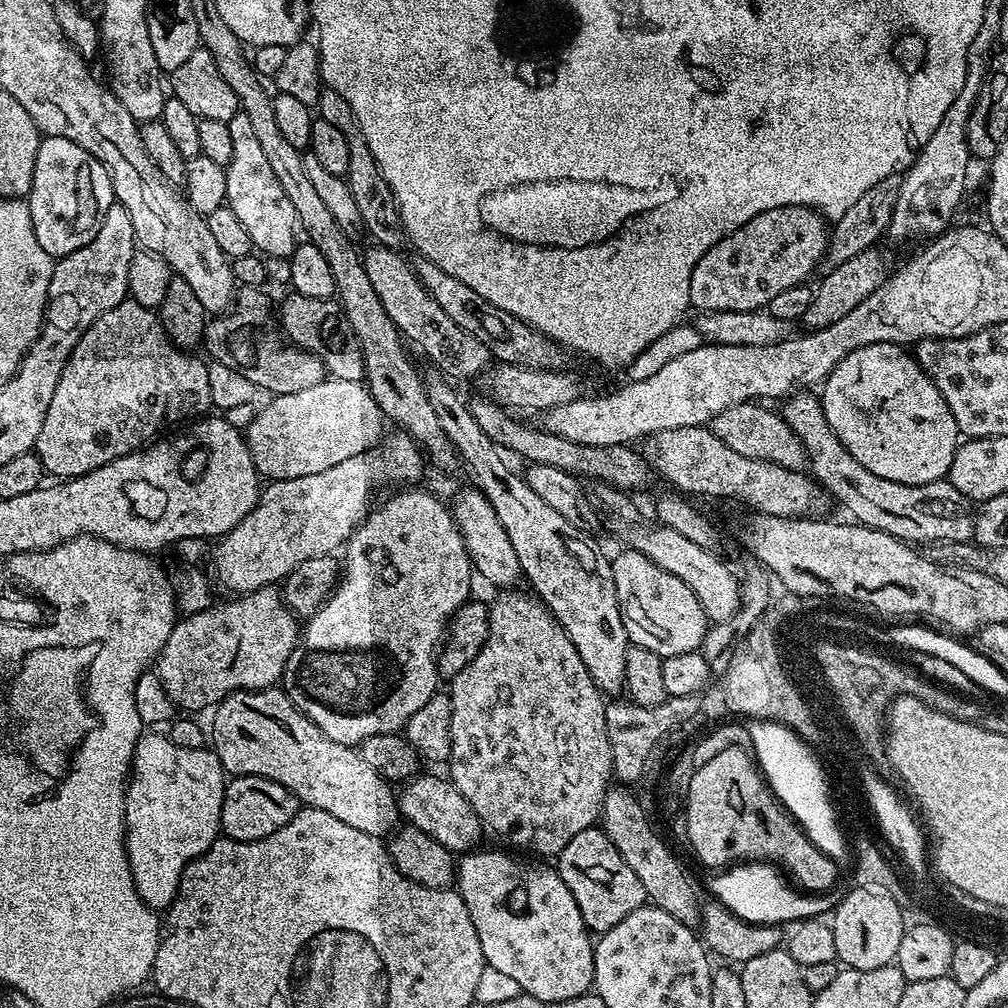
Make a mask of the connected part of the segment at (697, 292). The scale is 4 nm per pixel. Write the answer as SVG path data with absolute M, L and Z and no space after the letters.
M782 206L778 210L766 210L766 214L758 214L758 218L750 218L746 226L738 226L734 234L722 238L702 258L698 258L698 266L694 266L694 274L690 274L689 305L697 308L697 313L720 311L761 311L767 309L770 298L782 294L782 290L790 290L790 286L805 283L815 268L821 267L824 252L828 248L829 225L815 208L806 206Z

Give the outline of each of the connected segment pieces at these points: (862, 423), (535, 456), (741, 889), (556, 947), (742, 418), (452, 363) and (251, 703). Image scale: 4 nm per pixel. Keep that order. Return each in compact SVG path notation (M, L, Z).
M862 346L834 366L826 387L826 422L870 474L903 484L925 484L947 477L962 437L946 398L907 347Z
M485 395L468 396L468 410L474 416L474 422L493 440L505 453L517 452L528 464L541 464L542 466L558 466L558 470L566 470L572 476L585 478L589 476L592 482L612 485L623 490L644 488L654 479L651 465L635 447L627 444L610 446L582 446L578 442L570 442L570 438L562 438L558 434L545 432L543 427L531 428L520 420L515 420L513 413L505 407L500 407L495 401Z
M740 862L713 876L716 876L712 880L712 892L716 895L713 897L738 914L738 918L752 924L780 926L783 920L795 922L816 918L831 913L840 902L836 896L828 896L828 900L800 900L800 896L792 896L792 892L788 892L788 888L776 880L776 872L770 870L767 862Z
M473 850L459 857L456 865L455 887L460 893L466 910L470 910L470 922L478 930L478 942L482 942L482 954L487 967L498 970L498 974L507 974L518 982L521 993L533 996L542 1002L566 1002L570 998L585 995L593 987L594 936L589 932L574 902L574 894L562 882L559 871L552 868L531 868L520 864L520 860L511 851L480 852Z
M745 402L730 406L712 419L710 429L725 446L736 450L738 454L746 458L774 462L783 468L803 469L806 457L798 434L785 422L779 411L771 412L760 404L763 403Z
M373 243L373 248L363 249L362 259L366 275L374 286L374 294L378 294L378 302L382 302L386 314L390 314L390 322L400 331L409 345L417 344L424 351L428 362L439 368L445 376L457 381L468 380L489 367L488 348L474 338L474 334L466 334L458 322L453 322L446 310L434 302L434 298L422 286L416 276L415 267L395 248L387 248L385 244Z
M283 687L260 688L257 692L231 692L215 705L212 714L210 744L225 773L233 777L261 776L270 782L278 782L278 786L286 786L286 790L293 792L301 805L326 810L326 814L334 814L334 818L346 822L346 826L354 826L354 830L362 830L362 834L384 838L395 832L401 823L400 806L393 785L378 774L374 766L369 766L355 747L326 738L322 730L318 730L318 726L302 714L302 710L292 705L292 699L285 694Z

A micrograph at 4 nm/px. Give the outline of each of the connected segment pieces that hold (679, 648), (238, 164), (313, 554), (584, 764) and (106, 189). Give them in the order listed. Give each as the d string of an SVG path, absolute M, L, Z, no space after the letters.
M622 550L611 557L614 586L626 634L632 644L654 650L660 657L697 651L710 621L694 591L681 578L656 565L644 553Z
M238 111L234 118L228 120L230 139L234 154L230 154L230 162L225 168L226 174L226 207L234 210L234 214L242 222L242 226L250 234L252 247L265 257L291 257L298 237L298 221L294 205L286 198L286 190L278 182L270 161L262 151L262 145L244 112Z
M403 430L393 431L393 436L385 435L375 447L369 449L368 452L358 454L357 457L346 459L346 462L341 462L336 466L330 467L328 470L319 471L318 474L309 474L306 477L286 478L285 480L273 480L263 485L260 497L256 499L254 510L250 510L250 514L246 514L246 518L242 518L242 522L238 522L238 526L234 526L234 530L230 530L222 537L219 537L216 548L216 553L211 553L210 564L216 567L216 576L220 579L220 584L224 588L229 588L229 593L243 594L253 592L259 588L271 588L279 585L285 580L293 570L298 566L302 566L302 562L306 562L310 558L318 558L319 556L327 556L335 553L342 545L347 543L352 532L368 517L370 511L370 503L368 504L368 491L371 488L380 488L383 484L396 484L392 486L412 486L417 483L416 479L424 472L424 464L426 468L426 457L419 444Z
M504 590L499 593L496 601L491 601L490 630L486 634L486 642L478 654L474 654L474 662L466 666L458 675L451 677L452 713L450 714L450 754L446 761L447 775L452 785L470 802L474 814L478 814L481 825L492 832L497 832L504 840L513 844L511 847L525 848L528 852L537 852L540 856L559 857L562 850L570 843L570 838L582 834L582 830L593 827L599 821L600 807L604 801L613 779L612 755L610 754L610 738L606 732L606 714L604 713L605 697L600 687L590 678L582 658L578 658L578 650L574 650L574 642L566 634L566 630L552 616L552 612L544 605L543 600L527 591Z
M61 136L41 139L31 192L26 199L38 244L54 260L88 245L100 229L106 210L115 203L113 186L106 168L82 146Z

